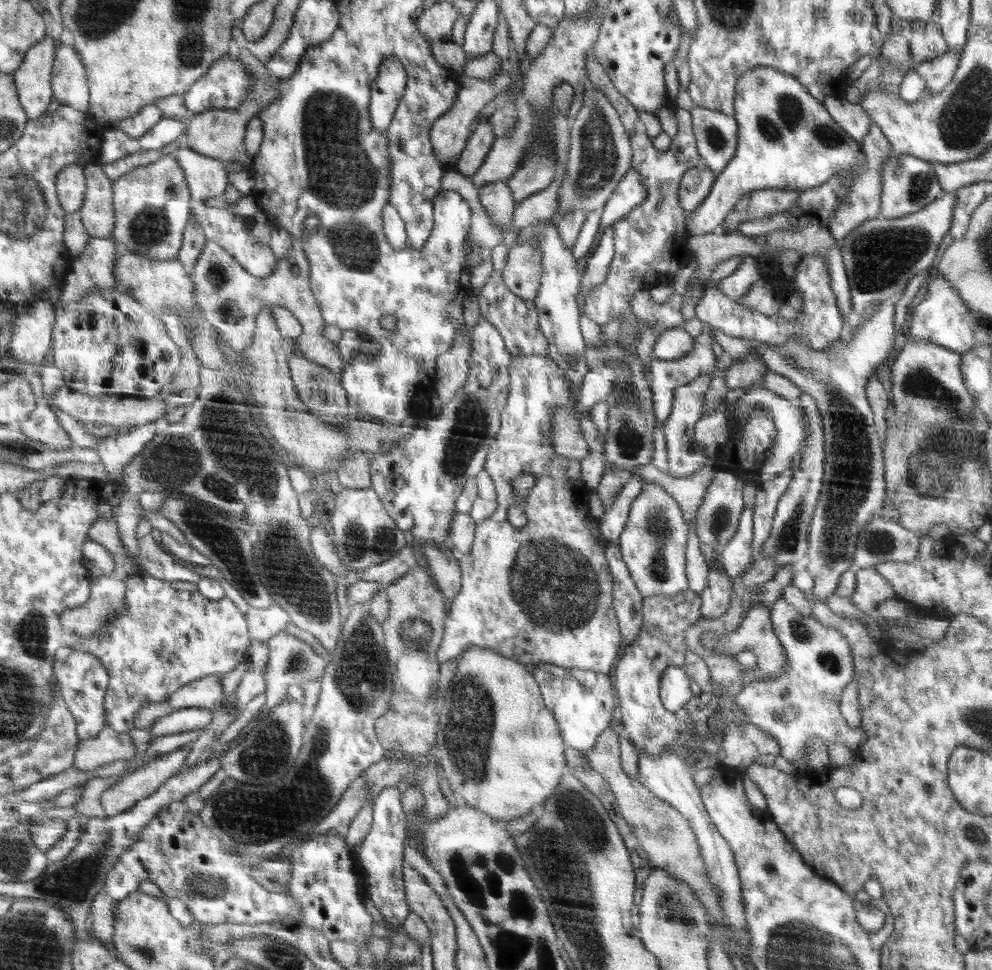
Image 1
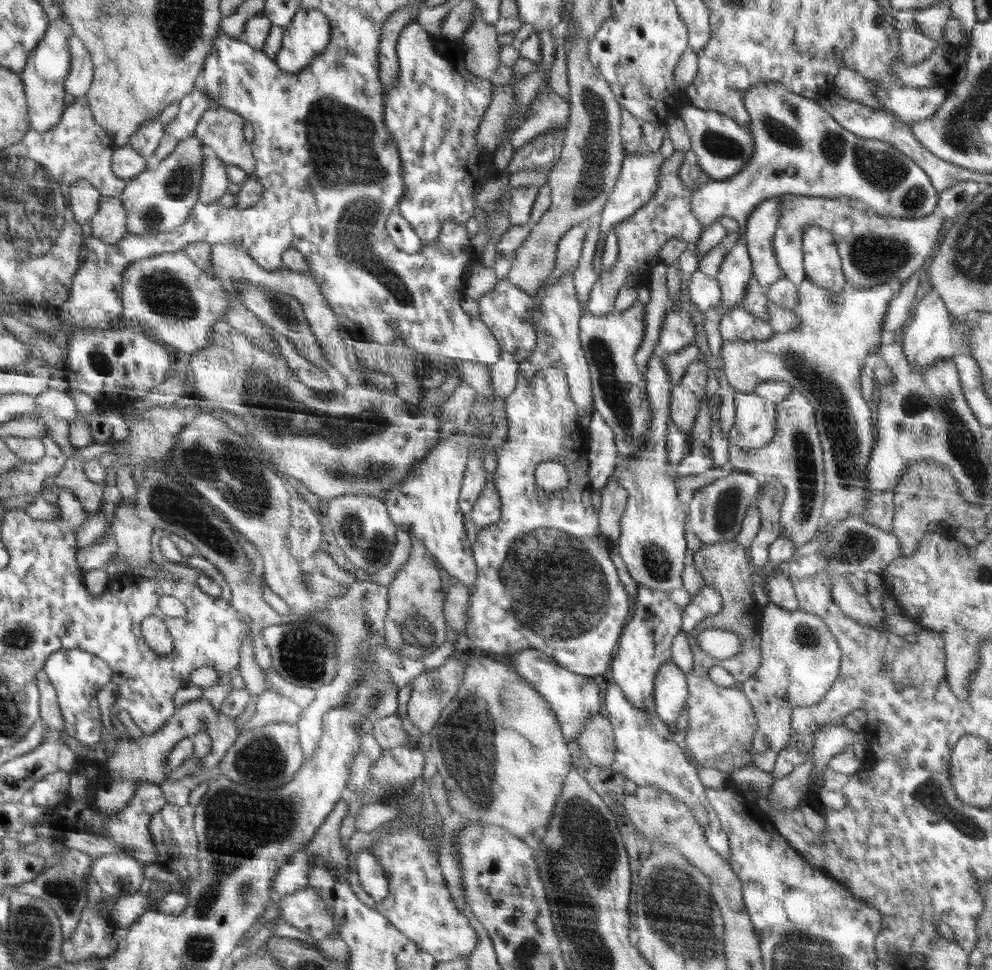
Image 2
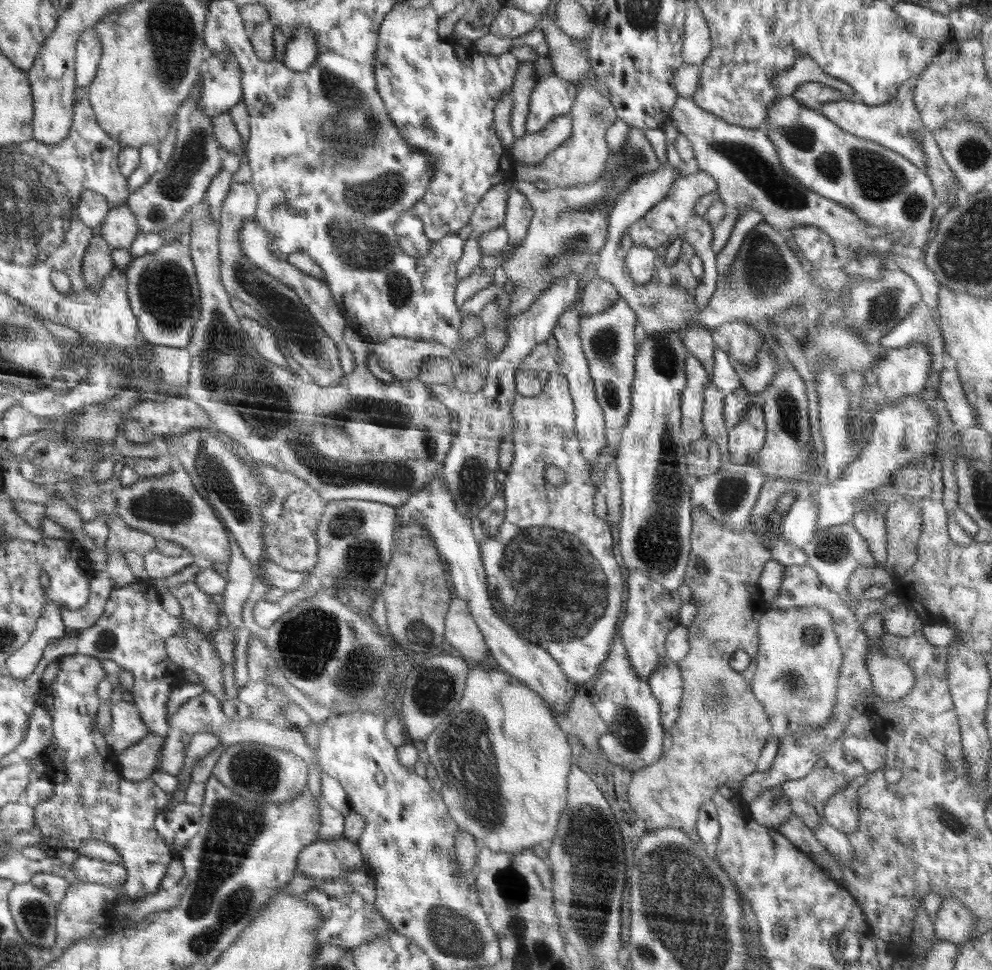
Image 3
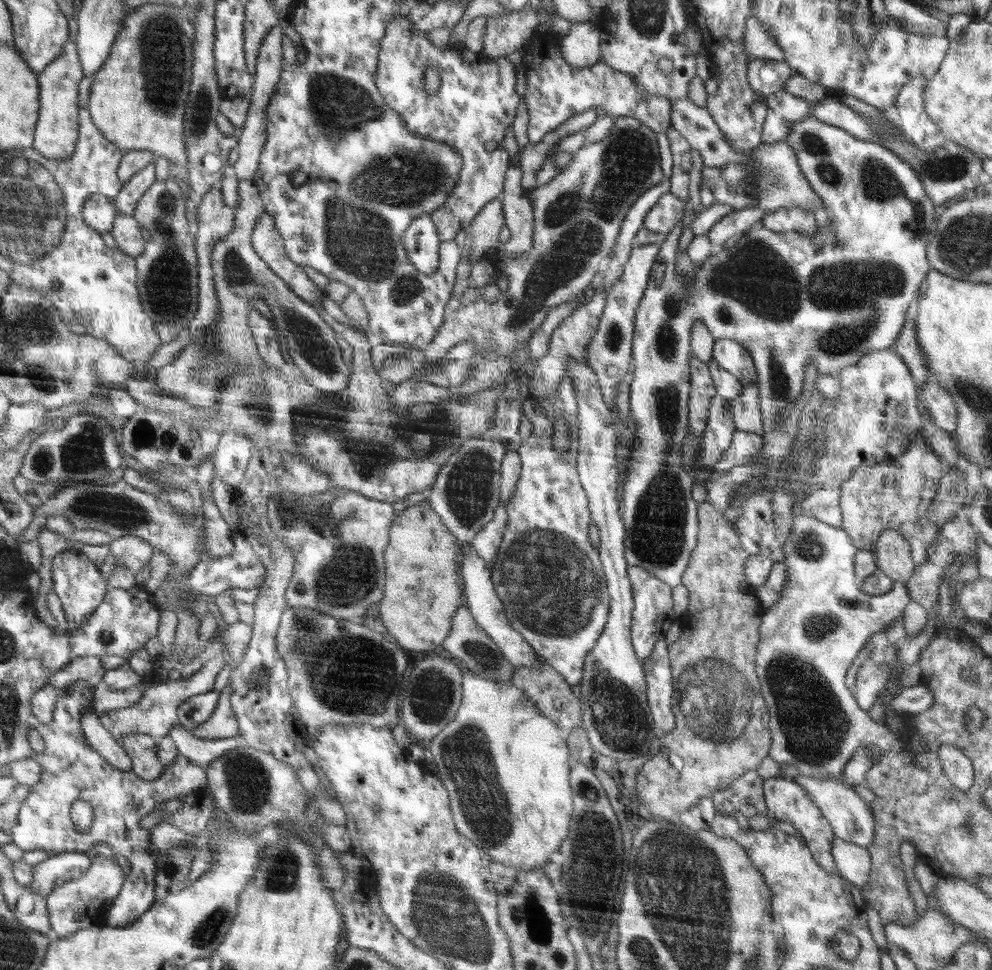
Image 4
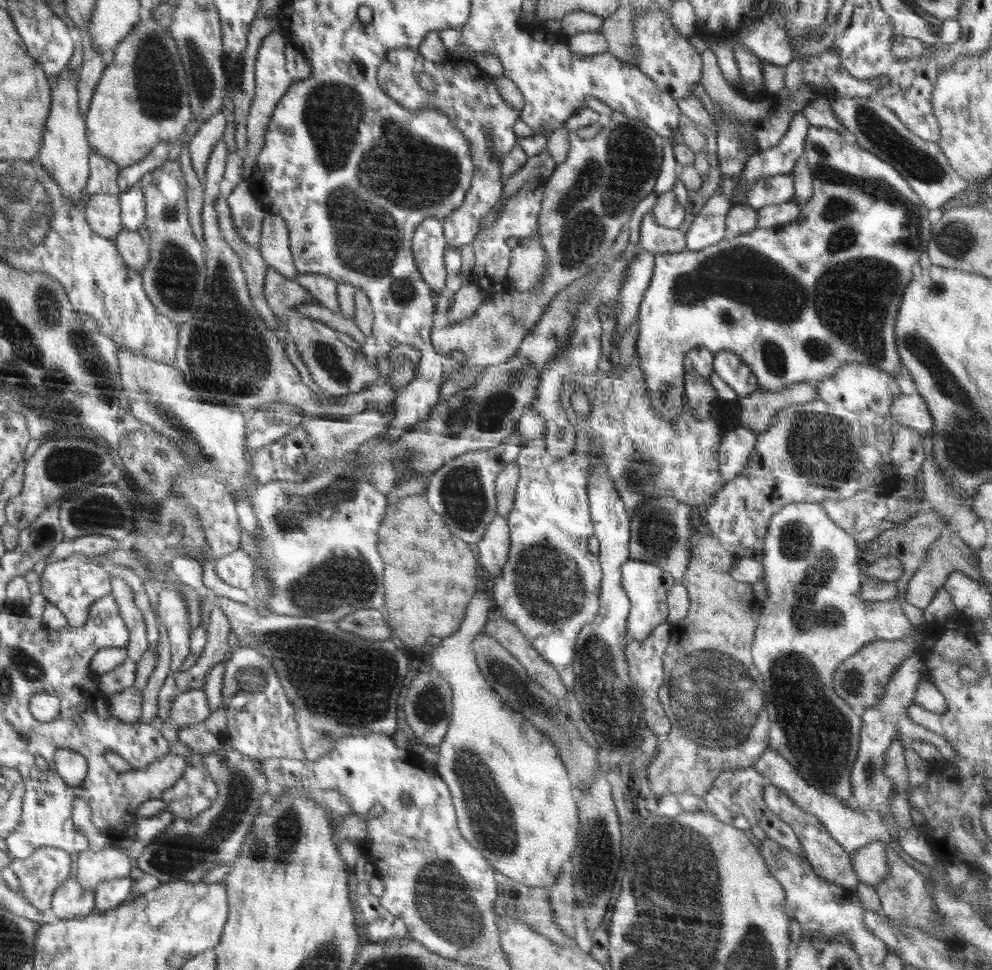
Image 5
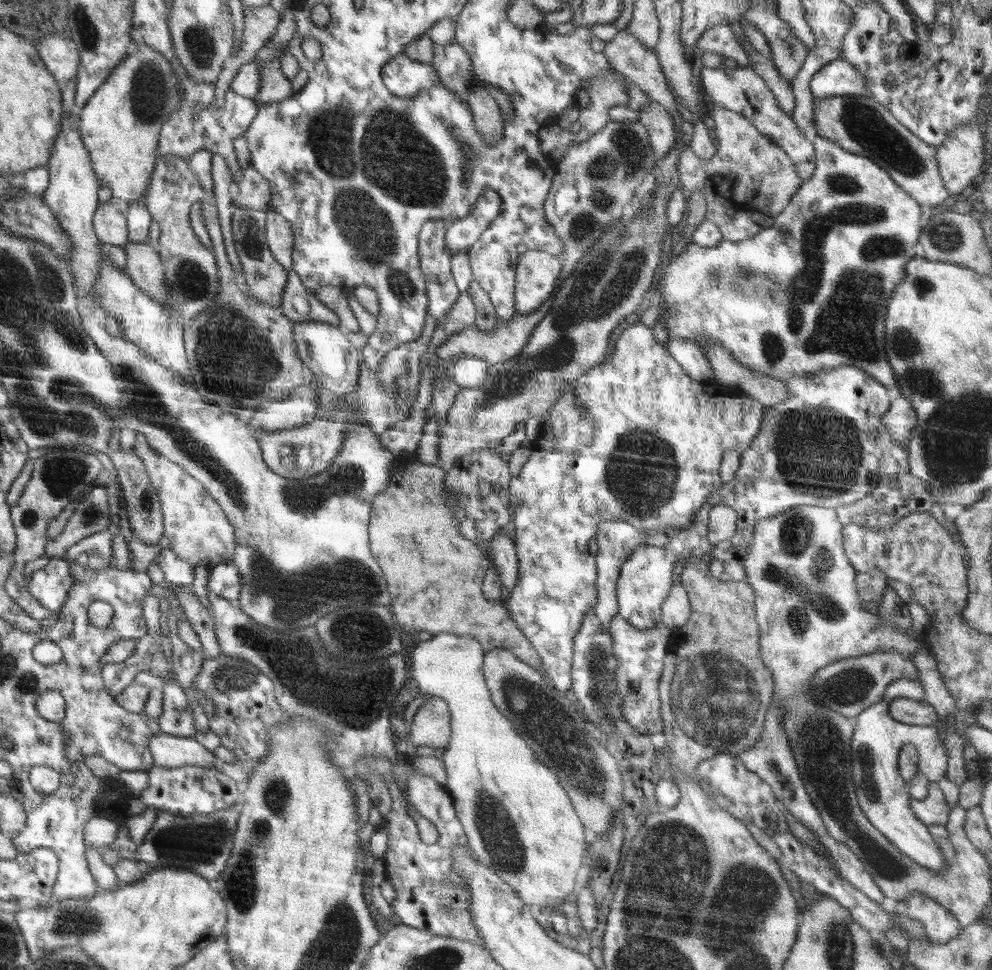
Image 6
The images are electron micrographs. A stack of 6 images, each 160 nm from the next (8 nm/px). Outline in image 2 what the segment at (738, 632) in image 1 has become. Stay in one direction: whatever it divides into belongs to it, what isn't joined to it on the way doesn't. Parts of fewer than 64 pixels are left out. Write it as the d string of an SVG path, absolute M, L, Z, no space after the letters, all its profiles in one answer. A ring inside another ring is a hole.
M707 628L697 636L697 643L706 654L722 660L740 652L743 638L721 628Z

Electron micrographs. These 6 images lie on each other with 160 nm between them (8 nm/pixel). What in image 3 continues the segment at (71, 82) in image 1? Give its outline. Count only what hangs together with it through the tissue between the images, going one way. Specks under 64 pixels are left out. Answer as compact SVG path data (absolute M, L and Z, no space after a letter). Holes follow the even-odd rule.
M90 27L90 32L82 36L82 44L78 44L78 88L89 86L96 78L102 51L101 40L97 37L97 32Z

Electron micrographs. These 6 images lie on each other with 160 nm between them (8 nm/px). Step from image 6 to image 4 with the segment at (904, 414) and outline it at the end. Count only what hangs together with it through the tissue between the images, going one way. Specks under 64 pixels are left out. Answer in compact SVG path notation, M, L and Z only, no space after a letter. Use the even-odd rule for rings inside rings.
M936 378L928 380L924 386L917 386L917 402L936 426L950 434L954 432L957 427L957 406Z

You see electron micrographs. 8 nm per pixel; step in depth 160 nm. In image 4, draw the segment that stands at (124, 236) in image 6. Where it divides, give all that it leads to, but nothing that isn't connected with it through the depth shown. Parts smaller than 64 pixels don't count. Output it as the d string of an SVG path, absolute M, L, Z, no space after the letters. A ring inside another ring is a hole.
M94 193L87 198L81 214L83 223L88 229L102 234L112 230L118 212L113 199L100 193Z

